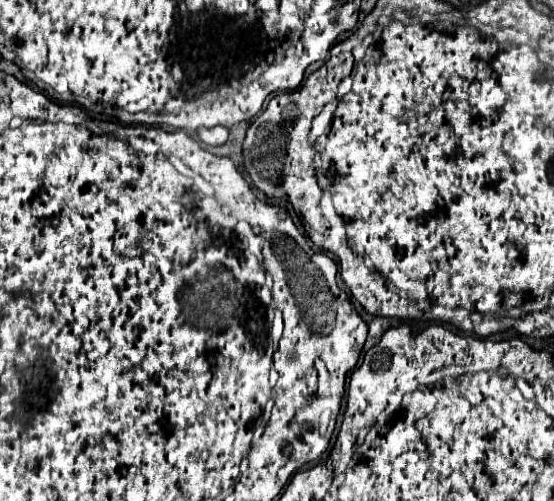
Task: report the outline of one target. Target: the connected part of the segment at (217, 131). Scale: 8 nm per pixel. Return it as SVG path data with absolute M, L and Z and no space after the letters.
M213 126L213 128L199 128L197 134L199 134L199 138L205 144L209 144L209 146L221 146L221 144L225 144L229 130L225 126Z

